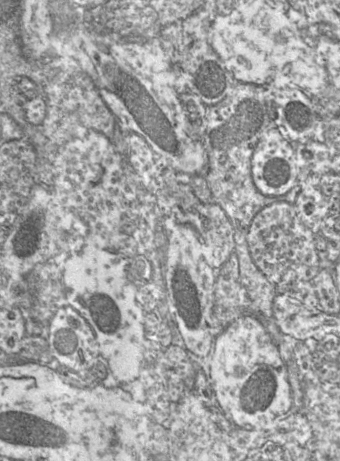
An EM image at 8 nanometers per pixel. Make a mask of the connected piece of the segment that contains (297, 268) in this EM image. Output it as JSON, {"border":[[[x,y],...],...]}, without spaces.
{"border":[[[275,202],[259,211],[249,229],[248,245],[254,263],[274,285],[312,281],[321,269],[315,234],[303,224],[295,204]]]}

